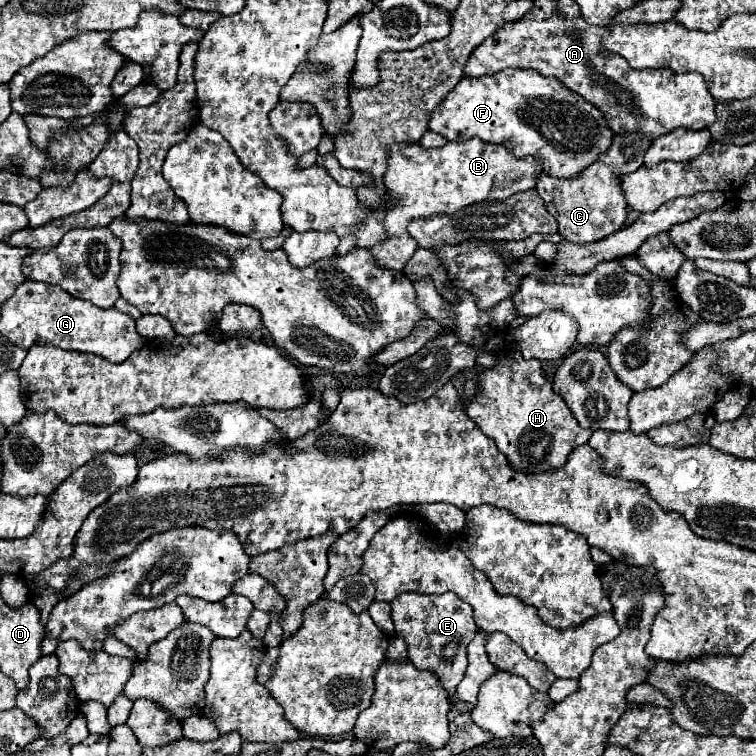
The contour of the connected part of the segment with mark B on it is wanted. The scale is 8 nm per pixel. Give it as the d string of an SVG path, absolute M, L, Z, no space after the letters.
M469 139L463 143L447 143L443 147L435 147L435 149L423 149L419 143L411 143L411 145L391 145L389 153L387 153L387 173L383 175L385 187L391 191L391 207L385 209L385 229L389 235L387 241L371 247L369 251L375 255L375 259L379 261L381 267L385 269L393 269L393 271L401 271L405 267L405 263L411 259L411 255L417 249L415 239L409 237L407 233L407 223L415 217L431 217L437 211L447 211L447 213L455 213L471 203L479 203L483 199L507 199L513 193L519 191L527 191L531 187L537 185L539 175L543 173L543 167L539 165L539 161L535 161L535 157L525 157L525 159L517 159L509 149L505 149L503 145L495 145L495 143L483 143L481 139Z

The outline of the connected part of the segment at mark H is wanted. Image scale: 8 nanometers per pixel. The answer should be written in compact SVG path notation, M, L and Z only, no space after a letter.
M497 351L495 355L497 365L475 375L477 391L465 399L465 413L497 443L515 469L543 473L561 467L575 447L589 441L593 431L579 427L563 397L551 389L541 361L523 359L519 351Z

